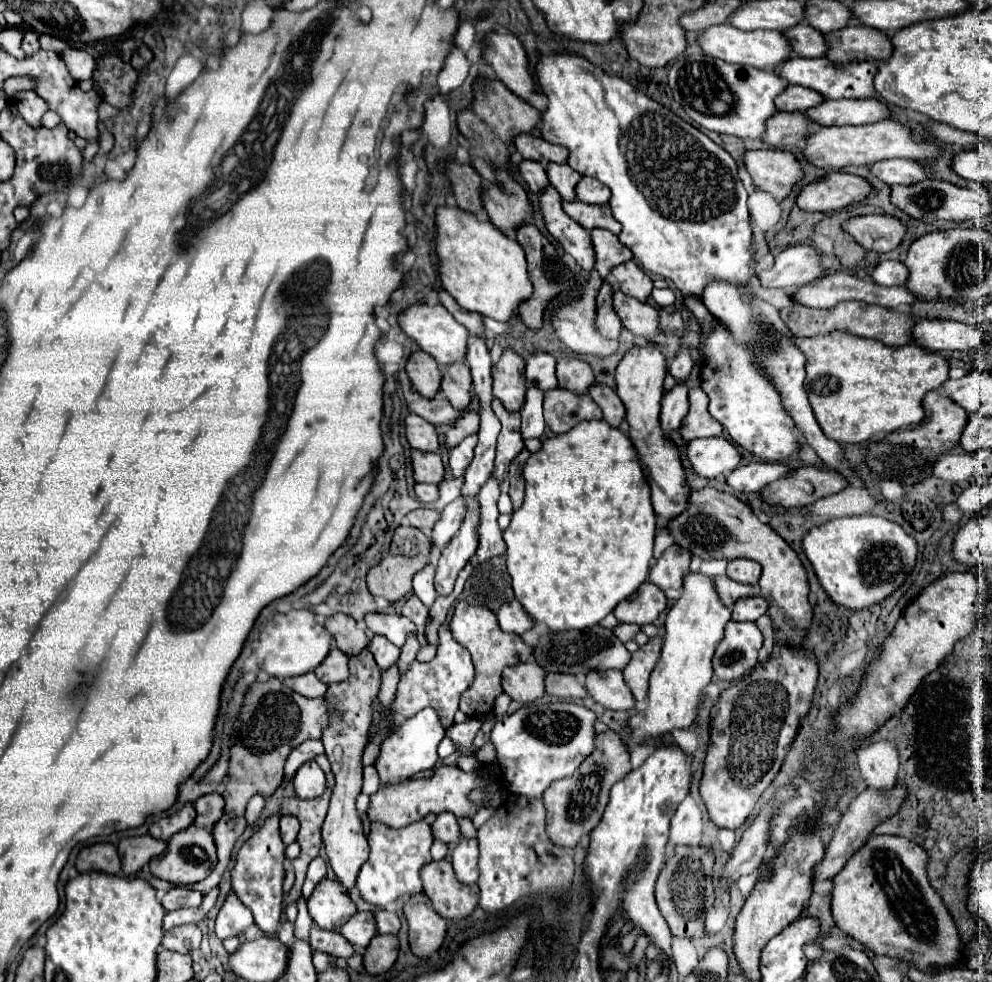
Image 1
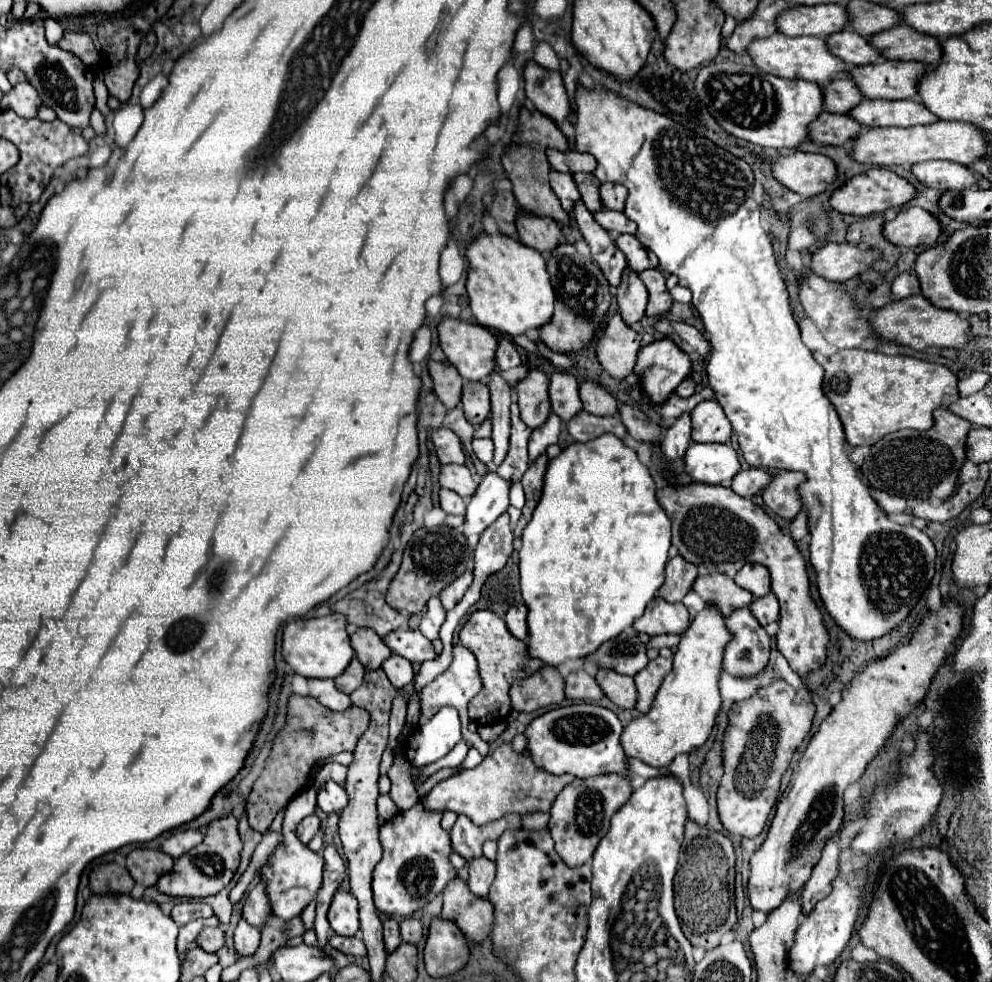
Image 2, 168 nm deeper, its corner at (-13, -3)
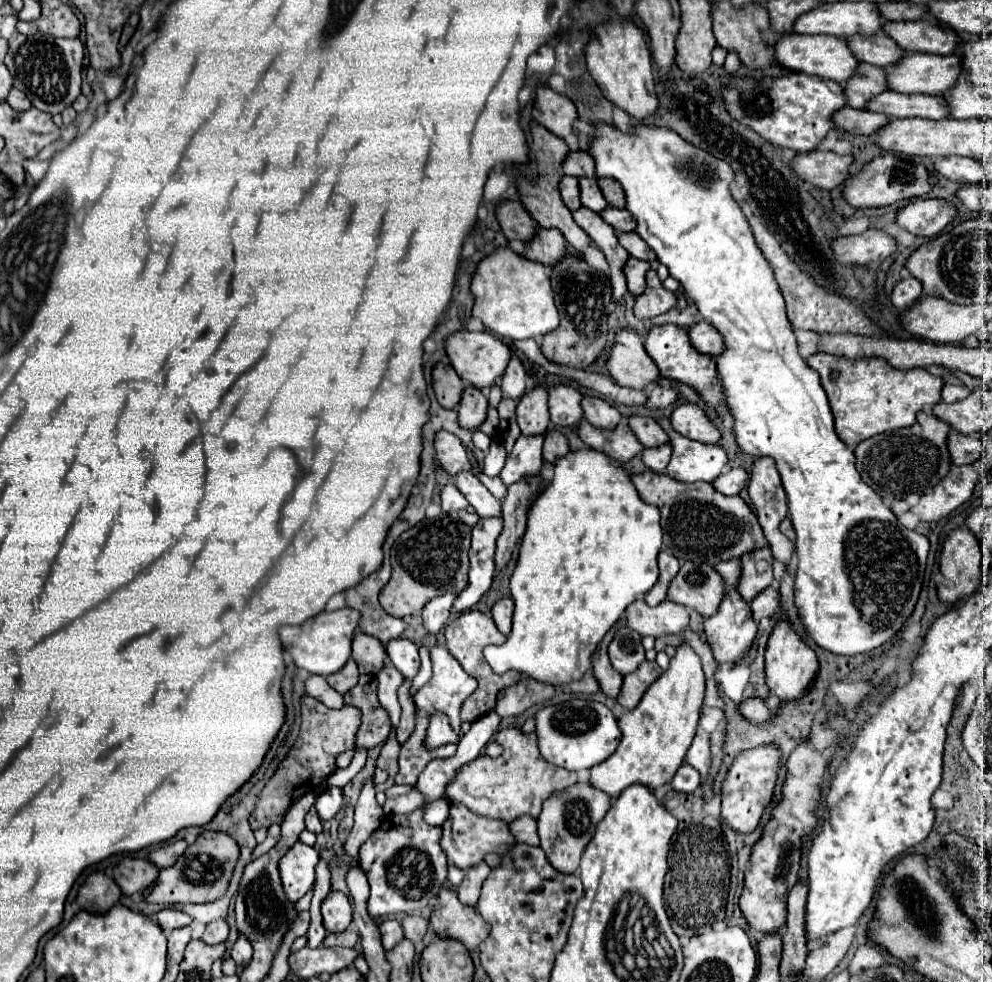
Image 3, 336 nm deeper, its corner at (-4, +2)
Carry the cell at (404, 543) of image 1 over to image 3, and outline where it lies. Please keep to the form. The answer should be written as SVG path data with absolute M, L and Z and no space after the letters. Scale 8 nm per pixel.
M443 512L435 520L423 520L417 526L403 532L391 550L393 574L389 584L381 590L381 606L395 618L403 618L415 612L445 592L459 594L467 586L469 570L469 546L471 546L471 528L465 526L465 554L463 554L463 532L461 520L457 514Z

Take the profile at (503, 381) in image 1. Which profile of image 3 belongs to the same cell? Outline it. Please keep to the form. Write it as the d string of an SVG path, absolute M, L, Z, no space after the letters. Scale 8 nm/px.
M537 386L527 392L517 404L517 424L525 436L545 434L549 430L549 406L547 390Z

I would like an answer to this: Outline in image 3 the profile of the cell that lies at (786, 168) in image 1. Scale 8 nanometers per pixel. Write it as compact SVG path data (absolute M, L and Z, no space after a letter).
M825 150L799 154L793 160L797 176L801 176L805 182L811 182L821 190L833 190L839 184L843 184L851 176L851 166L853 156L839 156L835 152Z

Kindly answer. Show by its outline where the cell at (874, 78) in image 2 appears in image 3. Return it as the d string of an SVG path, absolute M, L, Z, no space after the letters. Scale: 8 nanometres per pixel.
M907 54L899 64L885 68L889 88L905 94L945 94L949 92L959 74L963 58L957 54Z

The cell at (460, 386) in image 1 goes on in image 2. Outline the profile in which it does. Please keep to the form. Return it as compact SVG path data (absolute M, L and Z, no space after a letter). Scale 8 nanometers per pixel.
M468 381L462 389L462 405L464 405L466 419L472 425L482 423L490 413L488 385L482 381Z

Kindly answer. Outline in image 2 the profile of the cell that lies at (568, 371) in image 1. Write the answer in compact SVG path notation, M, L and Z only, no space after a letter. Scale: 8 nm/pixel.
M588 379L580 383L580 399L584 403L584 409L594 415L614 415L618 407L610 391Z

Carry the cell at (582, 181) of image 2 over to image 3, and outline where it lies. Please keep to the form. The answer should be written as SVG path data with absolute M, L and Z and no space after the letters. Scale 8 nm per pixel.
M579 178L581 186L581 202L593 212L605 210L609 204L605 202L605 196L601 194L601 188L597 184L597 178Z

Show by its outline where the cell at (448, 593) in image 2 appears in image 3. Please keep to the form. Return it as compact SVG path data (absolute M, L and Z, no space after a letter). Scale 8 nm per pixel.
M449 592L449 594L437 596L437 598L433 598L431 602L425 604L425 608L423 608L423 628L429 634L437 634L445 626L453 600L455 600L455 594Z

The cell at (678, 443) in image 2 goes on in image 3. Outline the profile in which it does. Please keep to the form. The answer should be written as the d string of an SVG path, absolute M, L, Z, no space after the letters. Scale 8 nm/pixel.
M665 444L661 448L645 448L643 454L641 454L643 464L653 472L663 472L669 464L669 458L671 458L669 444Z

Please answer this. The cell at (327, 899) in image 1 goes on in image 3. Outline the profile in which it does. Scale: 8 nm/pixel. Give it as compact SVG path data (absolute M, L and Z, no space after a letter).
M329 892L321 906L323 926L327 932L347 930L351 924L351 904L343 892Z

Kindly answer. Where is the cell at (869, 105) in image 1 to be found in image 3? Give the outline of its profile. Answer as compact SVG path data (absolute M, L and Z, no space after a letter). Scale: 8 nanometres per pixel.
M881 92L875 96L867 110L883 112L889 118L929 118L929 120L943 120L949 118L947 100L941 96L931 94L901 94L901 92Z

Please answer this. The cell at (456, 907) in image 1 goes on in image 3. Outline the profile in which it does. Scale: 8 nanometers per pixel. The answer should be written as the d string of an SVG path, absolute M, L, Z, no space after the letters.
M443 888L431 914L431 928L439 938L459 940L467 950L475 950L489 934L481 914L463 902L449 888Z

